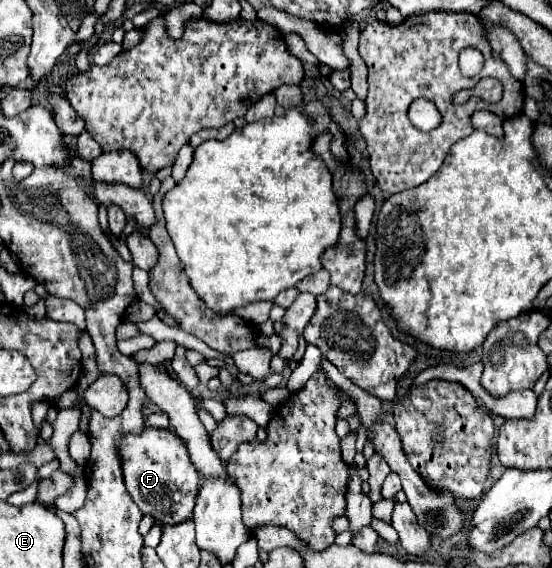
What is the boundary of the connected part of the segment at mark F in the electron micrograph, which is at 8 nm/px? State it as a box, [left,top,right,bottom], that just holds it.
[120,427,200,525]

